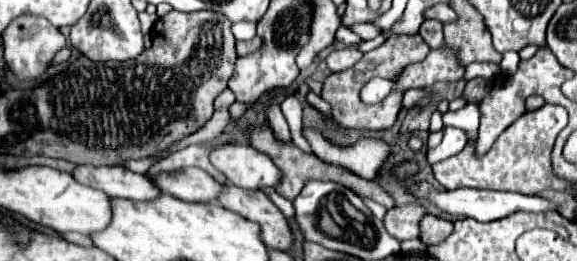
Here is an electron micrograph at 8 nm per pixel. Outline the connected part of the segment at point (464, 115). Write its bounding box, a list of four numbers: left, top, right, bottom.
[443,104,479,142]

